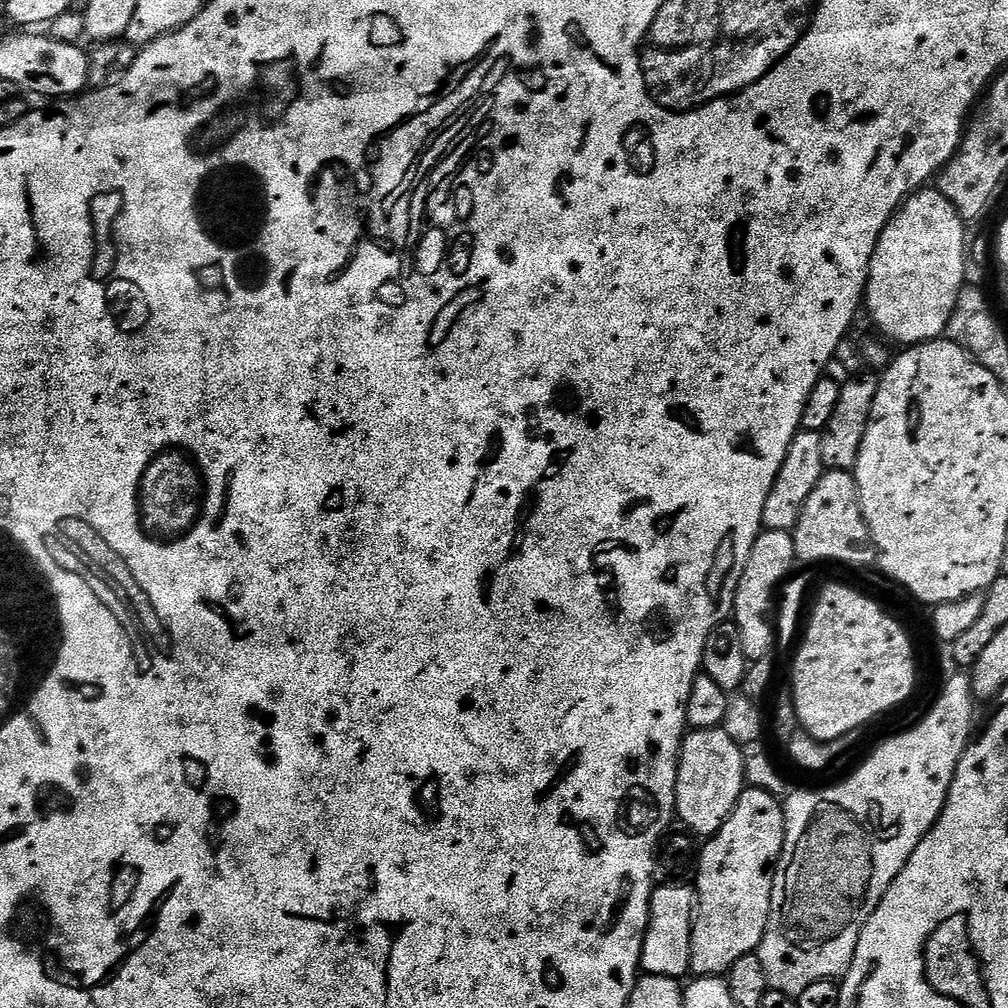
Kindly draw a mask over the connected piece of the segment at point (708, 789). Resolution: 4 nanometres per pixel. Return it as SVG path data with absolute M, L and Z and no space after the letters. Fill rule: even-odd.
M723 727L697 728L685 735L676 779L676 816L687 831L700 838L715 836L745 787L743 747Z

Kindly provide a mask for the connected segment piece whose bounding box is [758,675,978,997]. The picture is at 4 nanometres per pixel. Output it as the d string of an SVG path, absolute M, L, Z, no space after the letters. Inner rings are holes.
M967 675L950 677L945 684L942 684L940 695L943 697L943 700L940 701L939 707L930 714L932 716L931 720L928 720L928 723L924 724L923 728L920 728L920 731L904 736L904 739L892 741L892 744L888 744L887 748L881 749L881 752L877 753L875 760L872 760L872 763L868 764L863 772L860 772L860 775L852 780L852 783L820 795L807 795L804 792L797 792L796 794L790 794L783 801L784 821L786 822L784 853L780 855L780 862L776 869L768 933L762 938L758 949L758 955L762 966L766 970L766 978L771 991L797 997L802 994L802 990L814 986L814 982L836 980L847 973L856 953L858 938L862 934L870 914L874 914L878 902L882 902L886 890L894 882L894 878L898 878L898 874L906 866L910 854L914 854L918 842L922 842L924 835L933 828L936 824L936 819L942 814L958 762L962 758L962 754L968 749L968 745L974 736L972 719L976 716L978 704L972 695L972 682Z

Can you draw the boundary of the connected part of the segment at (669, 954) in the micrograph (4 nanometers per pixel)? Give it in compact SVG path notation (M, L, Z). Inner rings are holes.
M664 882L661 885L652 889L640 966L647 975L680 980L689 975L692 966L692 922L698 907L696 889L691 883Z

